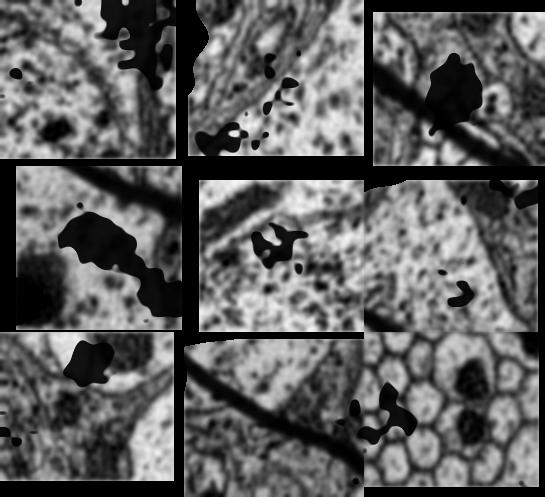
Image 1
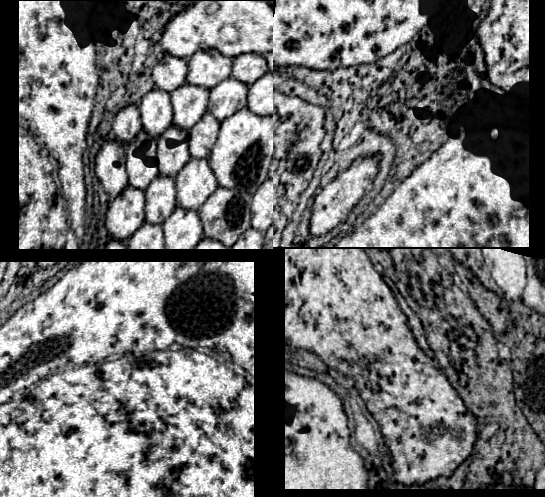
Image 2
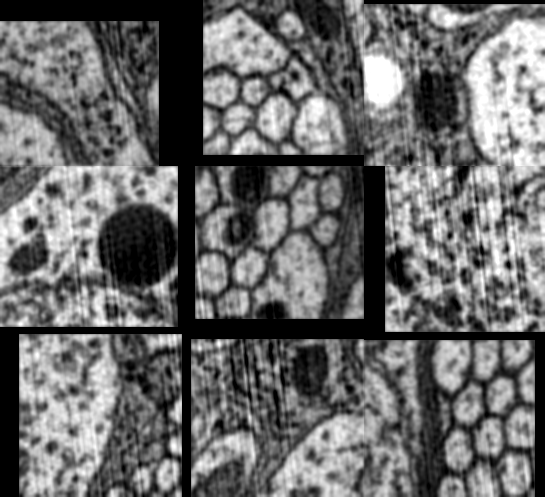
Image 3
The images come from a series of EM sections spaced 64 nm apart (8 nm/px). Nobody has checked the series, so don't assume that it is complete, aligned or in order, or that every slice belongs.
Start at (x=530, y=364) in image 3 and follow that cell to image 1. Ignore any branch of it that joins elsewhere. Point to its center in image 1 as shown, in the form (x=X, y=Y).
(x=423, y=401)

